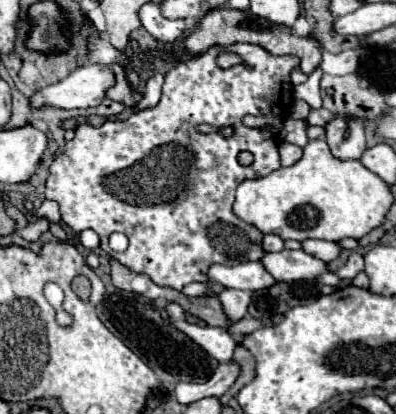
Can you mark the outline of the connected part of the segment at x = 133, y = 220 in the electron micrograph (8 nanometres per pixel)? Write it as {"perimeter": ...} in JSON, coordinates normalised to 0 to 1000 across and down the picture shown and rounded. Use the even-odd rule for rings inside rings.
{"perimeter":[[[588,106],[588,111],[538,111],[523,126],[447,155],[417,184],[412,232],[391,261],[351,266],[321,290],[270,290],[260,304],[240,309],[205,300],[189,314],[189,333],[164,348],[164,357],[139,377],[124,430],[114,449],[114,478],[149,493],[154,531],[205,560],[230,551],[255,575],[255,599],[326,647],[341,662],[371,662],[402,691],[462,696],[482,681],[523,681],[523,647],[533,638],[593,643],[619,628],[659,628],[669,614],[659,580],[664,565],[609,536],[583,498],[593,483],[593,454],[614,435],[664,430],[710,401],[694,329],[679,319],[639,314],[614,304],[614,280],[669,280],[679,271],[720,280],[725,246],[735,237],[735,193],[730,179],[755,159],[750,140],[735,135],[689,135],[664,111],[649,106]],[[578,121],[598,126],[619,155],[598,155],[578,169],[558,169],[543,155],[553,126]],[[523,295],[548,314],[583,304],[588,324],[578,333],[543,324],[503,324],[492,304]],[[609,362],[639,372],[634,401],[609,401],[598,377]],[[285,560],[311,560],[326,575],[326,599],[311,614],[295,614],[275,599],[275,570]]]}

